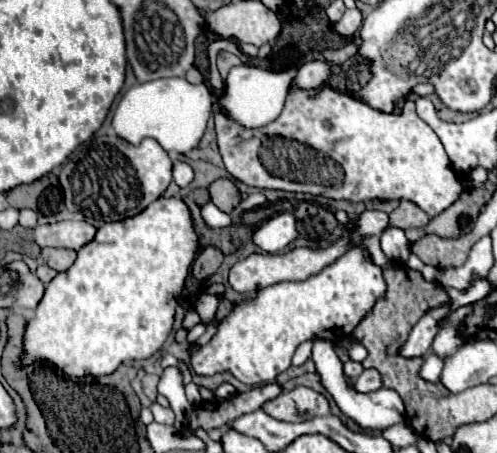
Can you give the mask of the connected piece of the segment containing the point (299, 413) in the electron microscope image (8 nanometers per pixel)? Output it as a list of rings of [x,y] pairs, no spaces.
[[[295,387],[267,401],[263,405],[263,411],[279,421],[297,423],[297,421],[307,421],[313,417],[329,415],[329,401],[321,393],[309,387]]]

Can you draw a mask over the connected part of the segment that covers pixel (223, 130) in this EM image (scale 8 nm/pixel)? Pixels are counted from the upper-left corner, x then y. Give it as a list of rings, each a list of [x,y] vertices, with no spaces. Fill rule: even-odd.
[[[331,87],[311,89],[309,93],[289,93],[283,113],[261,129],[241,129],[233,125],[223,113],[215,113],[217,147],[227,171],[245,185],[259,189],[283,189],[293,193],[323,195],[329,199],[349,199],[353,203],[368,199],[413,201],[429,217],[439,215],[443,209],[457,201],[463,185],[449,165],[449,157],[437,141],[437,135],[415,113],[413,101],[405,101],[403,113],[381,113],[347,93]]]

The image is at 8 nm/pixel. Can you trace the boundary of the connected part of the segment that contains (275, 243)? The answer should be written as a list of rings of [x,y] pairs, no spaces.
[[[285,212],[269,221],[265,221],[253,235],[257,247],[267,253],[277,253],[277,249],[285,249],[291,241],[297,239],[296,219],[293,213]]]

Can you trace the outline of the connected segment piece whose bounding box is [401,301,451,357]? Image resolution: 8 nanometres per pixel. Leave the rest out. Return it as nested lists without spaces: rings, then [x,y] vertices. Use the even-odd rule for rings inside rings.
[[[443,303],[439,307],[429,309],[413,327],[407,343],[403,345],[401,353],[405,357],[421,357],[431,349],[431,343],[435,339],[435,335],[439,333],[439,321],[447,319],[451,315],[451,303]]]

